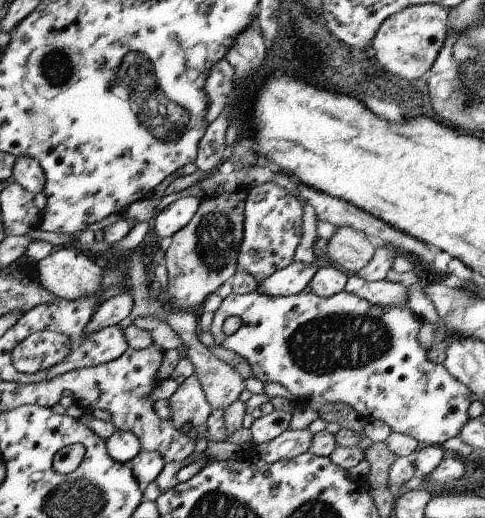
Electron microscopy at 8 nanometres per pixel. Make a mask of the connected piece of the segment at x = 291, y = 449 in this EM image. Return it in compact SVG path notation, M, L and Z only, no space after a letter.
M307 428L287 430L272 441L255 445L254 452L265 462L287 460L306 452L310 447L312 436Z

